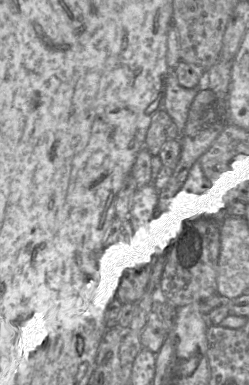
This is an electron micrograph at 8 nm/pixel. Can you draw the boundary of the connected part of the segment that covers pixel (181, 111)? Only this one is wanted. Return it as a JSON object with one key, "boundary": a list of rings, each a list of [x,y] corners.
{"boundary":[[[168,70],[164,111],[179,130],[179,137],[184,135],[190,106],[198,94],[199,88],[187,89],[178,83],[175,70]]]}

